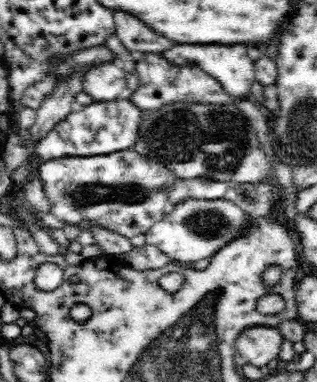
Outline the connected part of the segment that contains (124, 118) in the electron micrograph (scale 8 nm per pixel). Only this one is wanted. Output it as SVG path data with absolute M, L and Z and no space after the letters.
M125 96L113 102L93 102L89 106L81 106L67 114L61 122L57 122L37 146L37 154L43 160L59 158L59 156L99 156L99 154L117 154L123 150L131 150L139 138L143 110L137 108Z

